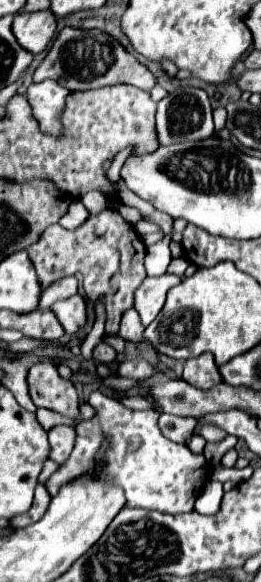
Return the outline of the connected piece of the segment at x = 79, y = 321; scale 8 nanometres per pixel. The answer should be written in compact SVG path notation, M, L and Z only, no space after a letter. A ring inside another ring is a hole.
M72 295L70 299L58 301L50 309L56 313L68 335L76 335L78 331L82 331L88 321L88 303L82 295Z

